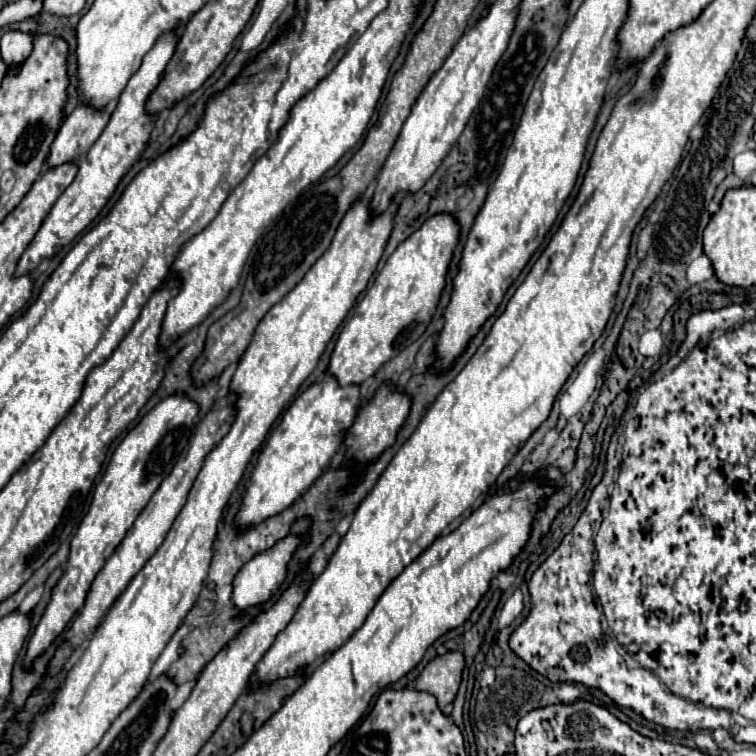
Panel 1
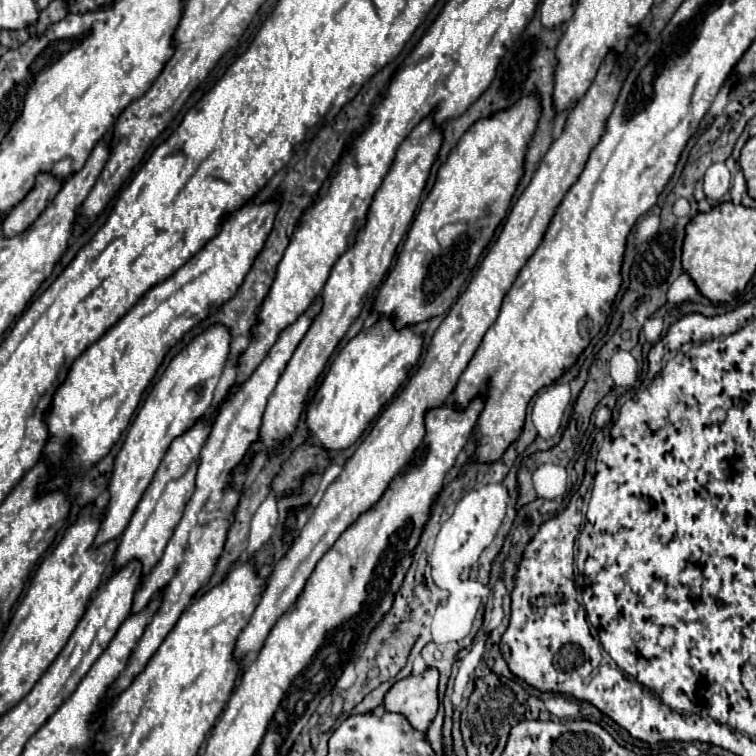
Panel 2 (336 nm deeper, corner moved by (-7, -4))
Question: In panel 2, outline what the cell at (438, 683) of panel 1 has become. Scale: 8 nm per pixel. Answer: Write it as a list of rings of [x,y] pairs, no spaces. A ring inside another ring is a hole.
[[[430,667],[422,675],[394,683],[384,699],[386,711],[402,713],[418,733],[424,733],[438,713],[438,679],[438,669]]]

